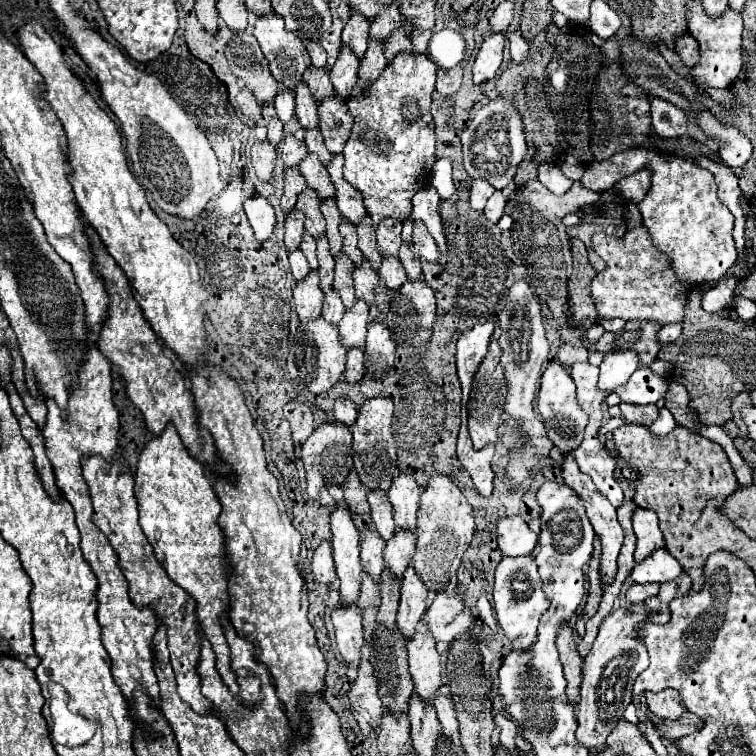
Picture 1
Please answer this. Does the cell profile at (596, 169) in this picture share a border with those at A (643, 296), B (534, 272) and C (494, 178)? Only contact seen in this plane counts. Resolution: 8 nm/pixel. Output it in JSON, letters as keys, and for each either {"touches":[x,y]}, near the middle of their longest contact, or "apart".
{"A":{"touches":[662,252]},"B":{"touches":[588,188]},"C":"apart"}

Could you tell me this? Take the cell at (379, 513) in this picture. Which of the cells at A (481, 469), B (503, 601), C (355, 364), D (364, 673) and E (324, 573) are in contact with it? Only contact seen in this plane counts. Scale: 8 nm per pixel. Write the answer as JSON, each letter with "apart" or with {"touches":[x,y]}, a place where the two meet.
{"A":"apart","B":"apart","C":"apart","D":"apart","E":"apart"}

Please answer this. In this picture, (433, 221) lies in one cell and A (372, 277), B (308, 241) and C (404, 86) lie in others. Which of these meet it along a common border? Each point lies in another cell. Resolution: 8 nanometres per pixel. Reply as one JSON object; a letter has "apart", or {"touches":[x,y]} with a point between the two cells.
{"A":"apart","B":"apart","C":{"touches":[414,196]}}

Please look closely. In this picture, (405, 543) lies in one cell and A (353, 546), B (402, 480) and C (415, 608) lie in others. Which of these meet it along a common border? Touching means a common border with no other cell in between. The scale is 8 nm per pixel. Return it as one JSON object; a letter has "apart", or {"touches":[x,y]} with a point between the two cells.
{"A":"apart","B":{"touches":[405,530]},"C":{"touches":[405,570]}}

